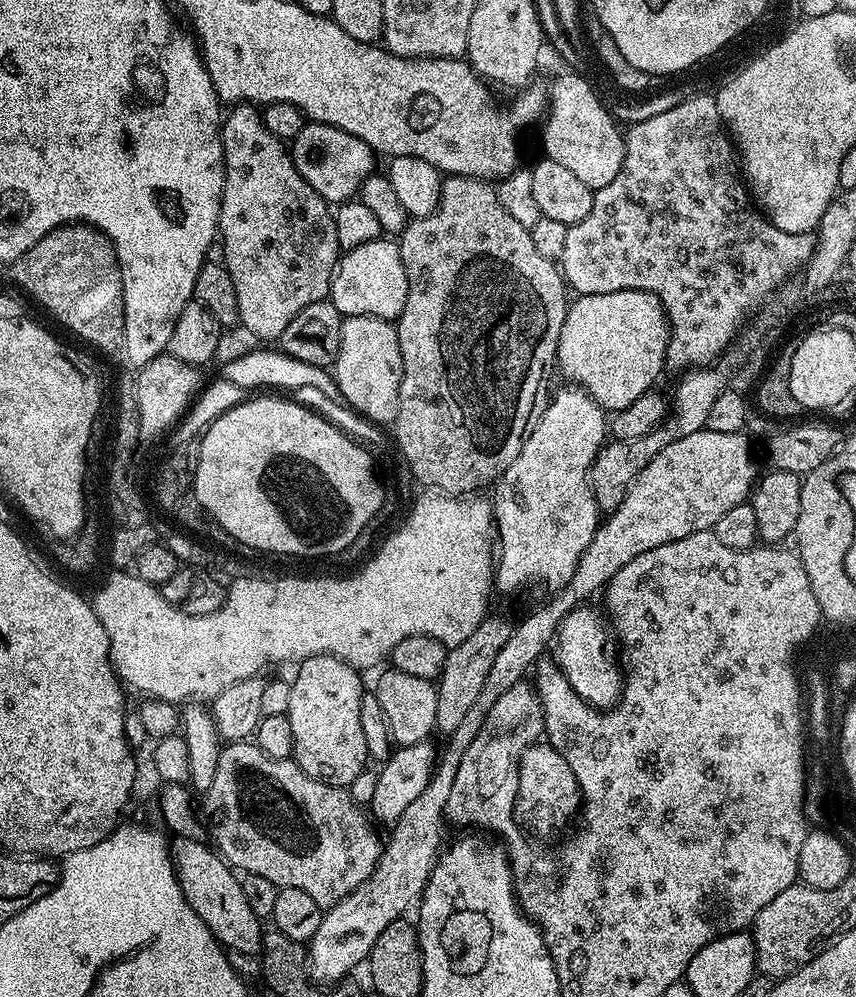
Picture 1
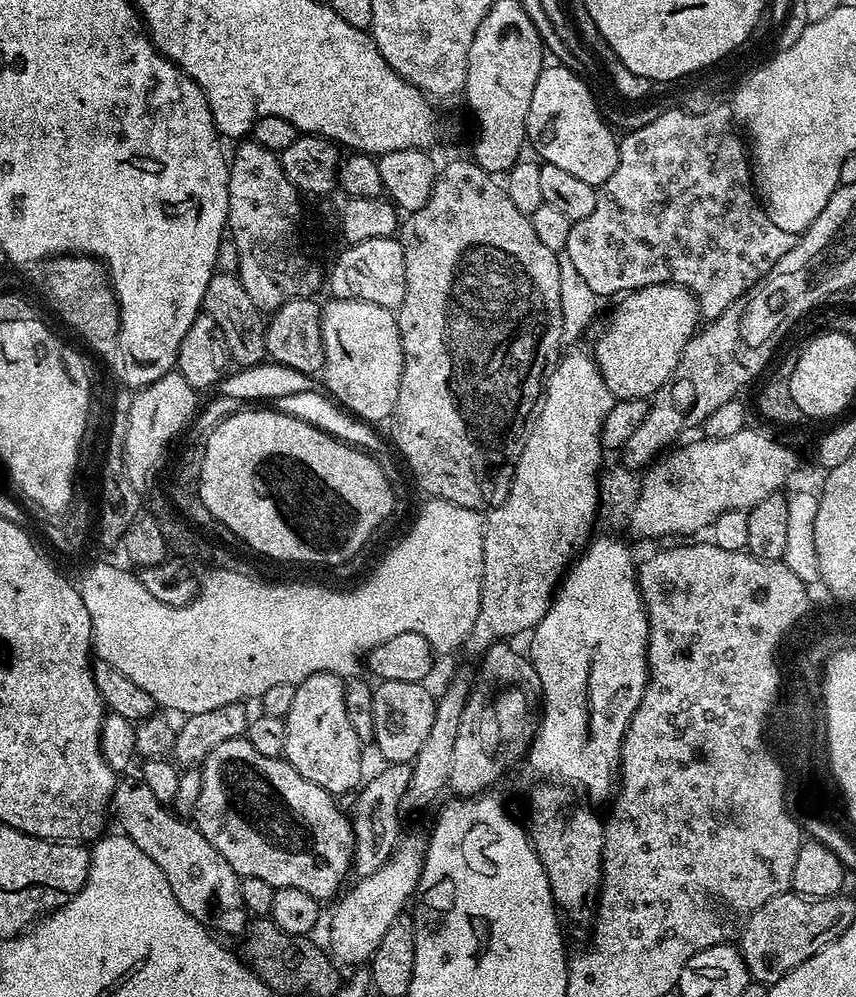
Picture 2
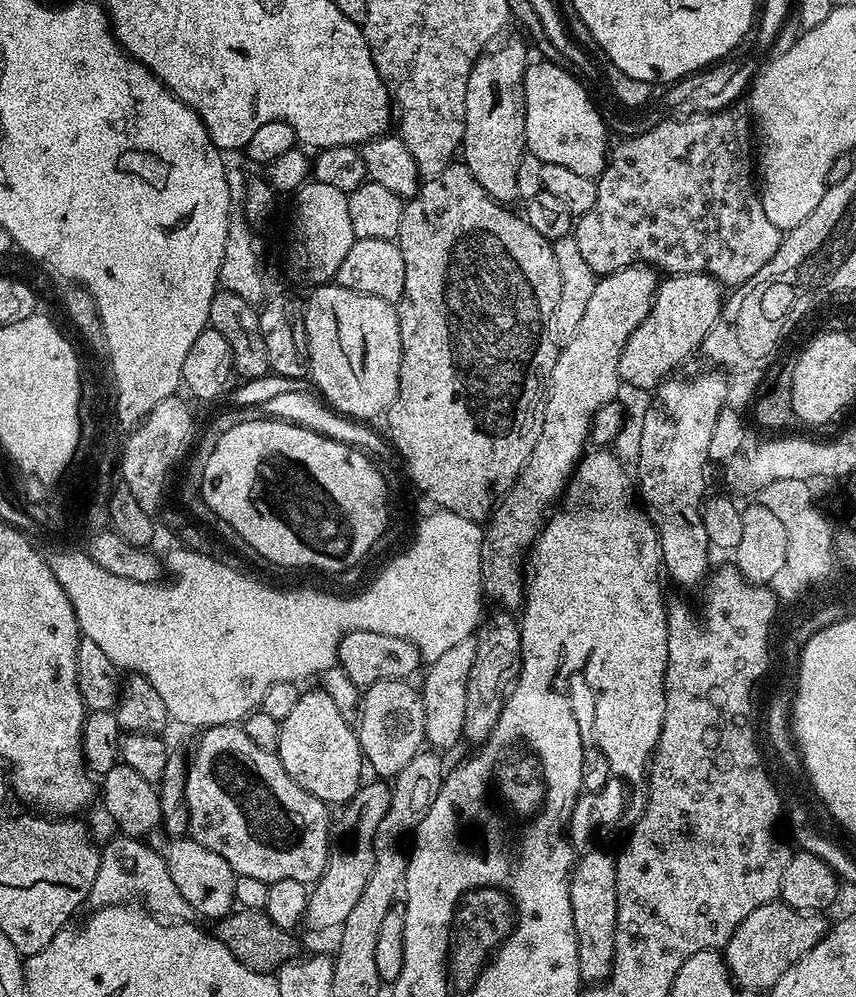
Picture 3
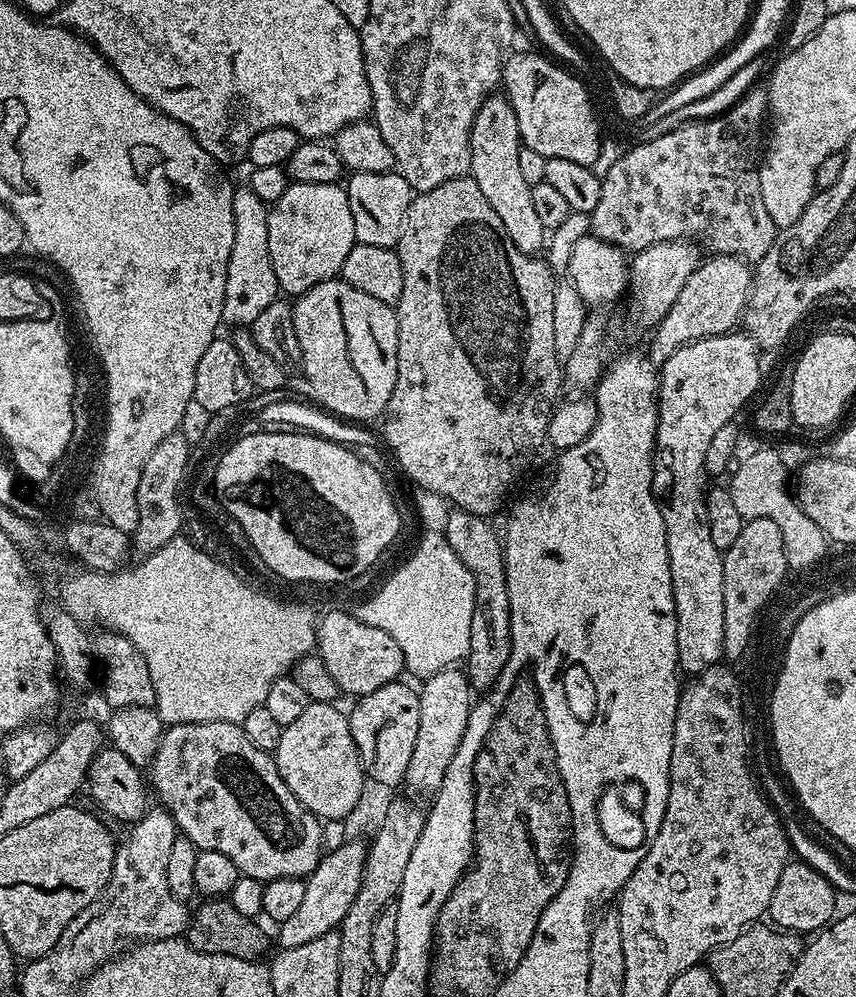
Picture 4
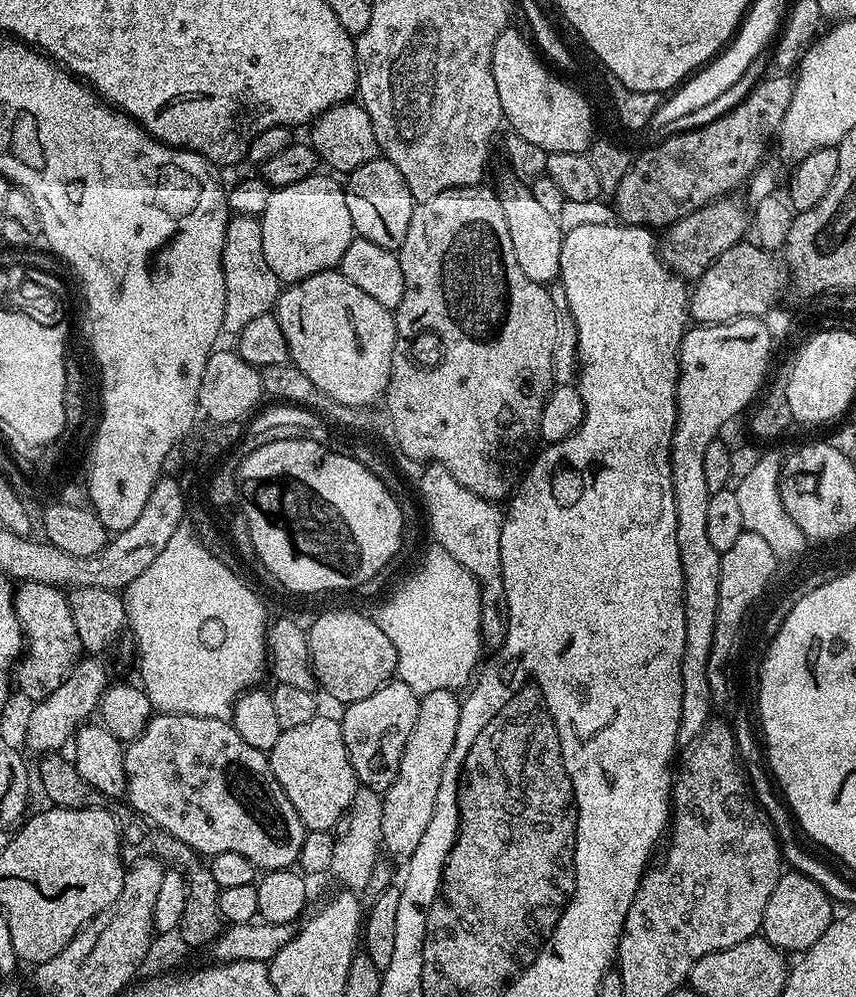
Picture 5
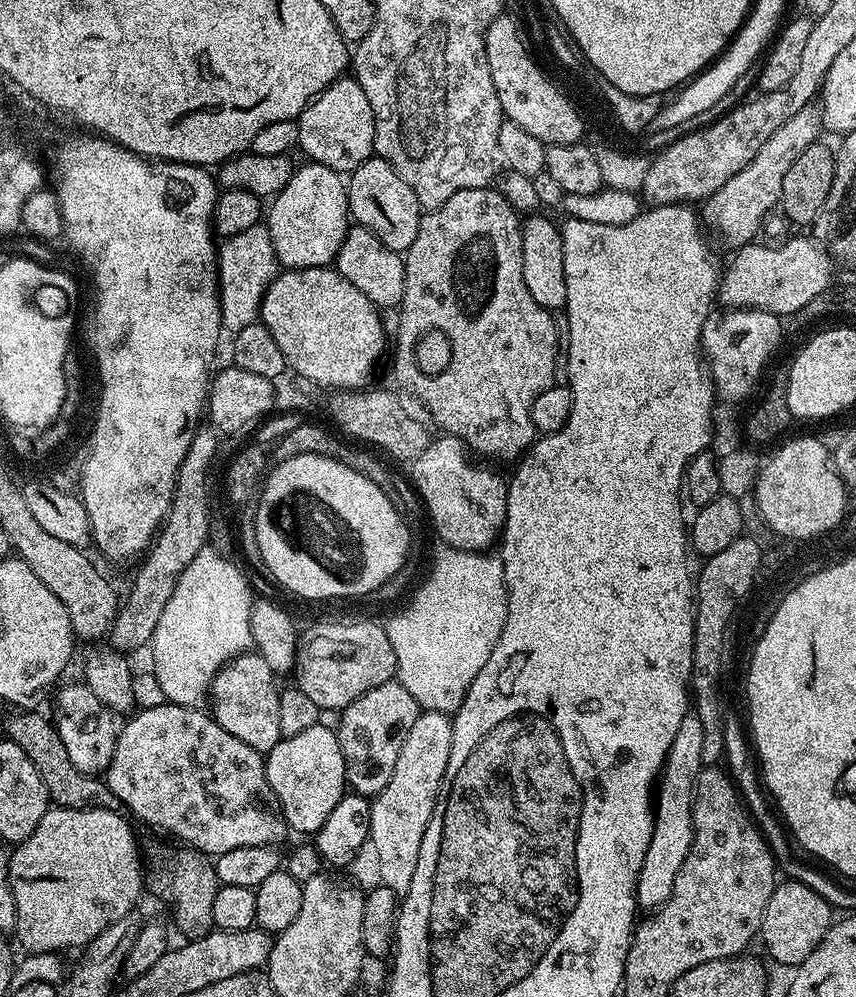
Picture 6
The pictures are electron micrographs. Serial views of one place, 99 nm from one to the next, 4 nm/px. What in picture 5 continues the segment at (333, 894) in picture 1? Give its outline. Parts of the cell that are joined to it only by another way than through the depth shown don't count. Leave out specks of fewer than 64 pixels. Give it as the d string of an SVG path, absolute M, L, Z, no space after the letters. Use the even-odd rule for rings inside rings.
M165 712L153 715L152 719L148 721L146 730L142 730L140 737L131 741L125 747L124 769L126 770L126 782L128 783L126 800L127 803L132 805L132 809L135 812L144 813L152 823L157 824L162 830L166 830L170 834L174 834L174 838L186 842L186 846L190 846L193 852L201 857L211 858L218 854L230 854L231 852L242 854L242 858L250 858L250 862L256 869L264 872L273 872L279 868L292 868L299 861L306 831L304 823L298 818L294 806L290 806L290 798L286 798L282 786L278 786L278 782L268 765L266 753L262 750L254 750L254 746L250 746L250 742L245 742L242 734L238 734L238 730L233 728L228 720L198 718L181 712Z

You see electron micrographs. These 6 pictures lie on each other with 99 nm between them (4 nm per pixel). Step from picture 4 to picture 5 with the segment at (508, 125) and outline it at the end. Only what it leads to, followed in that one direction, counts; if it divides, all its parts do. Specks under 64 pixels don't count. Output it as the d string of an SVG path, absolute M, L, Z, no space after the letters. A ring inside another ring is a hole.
M507 174L494 184L494 191L502 202L502 218L506 218L506 230L510 230L510 246L514 246L514 258L518 258L518 266L522 266L526 278L530 282L538 282L545 286L551 285L560 275L560 259L562 258L562 246L564 245L564 231L560 229L557 217L547 212L540 203L534 199L531 187L521 177L515 174Z

